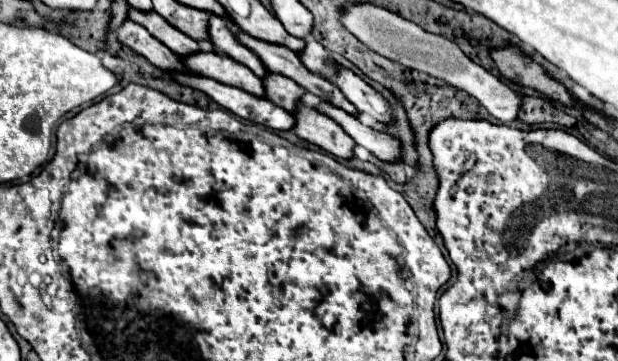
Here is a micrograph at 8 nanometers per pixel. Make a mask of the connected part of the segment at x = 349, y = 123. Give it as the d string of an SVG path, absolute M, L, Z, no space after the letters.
M321 101L315 109L319 113L323 113L323 115L329 115L331 119L335 119L335 123L339 123L345 129L345 133L351 135L351 139L357 145L363 145L365 149L369 149L379 159L383 159L383 161L401 159L397 139L393 139L393 137L389 137L385 133L377 133L371 127L365 127L357 117L349 115L347 111L339 109L339 107L333 107L329 101Z

